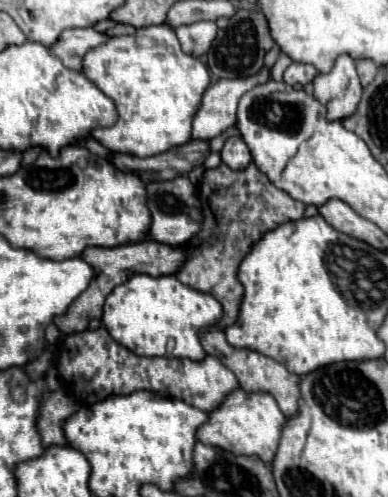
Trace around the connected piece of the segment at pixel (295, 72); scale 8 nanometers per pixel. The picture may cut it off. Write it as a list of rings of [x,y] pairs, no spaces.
[[[292,63],[292,65],[286,69],[286,73],[284,73],[284,81],[290,83],[290,85],[294,85],[294,83],[306,85],[306,83],[312,83],[316,75],[318,75],[318,71],[316,71],[314,65]]]

